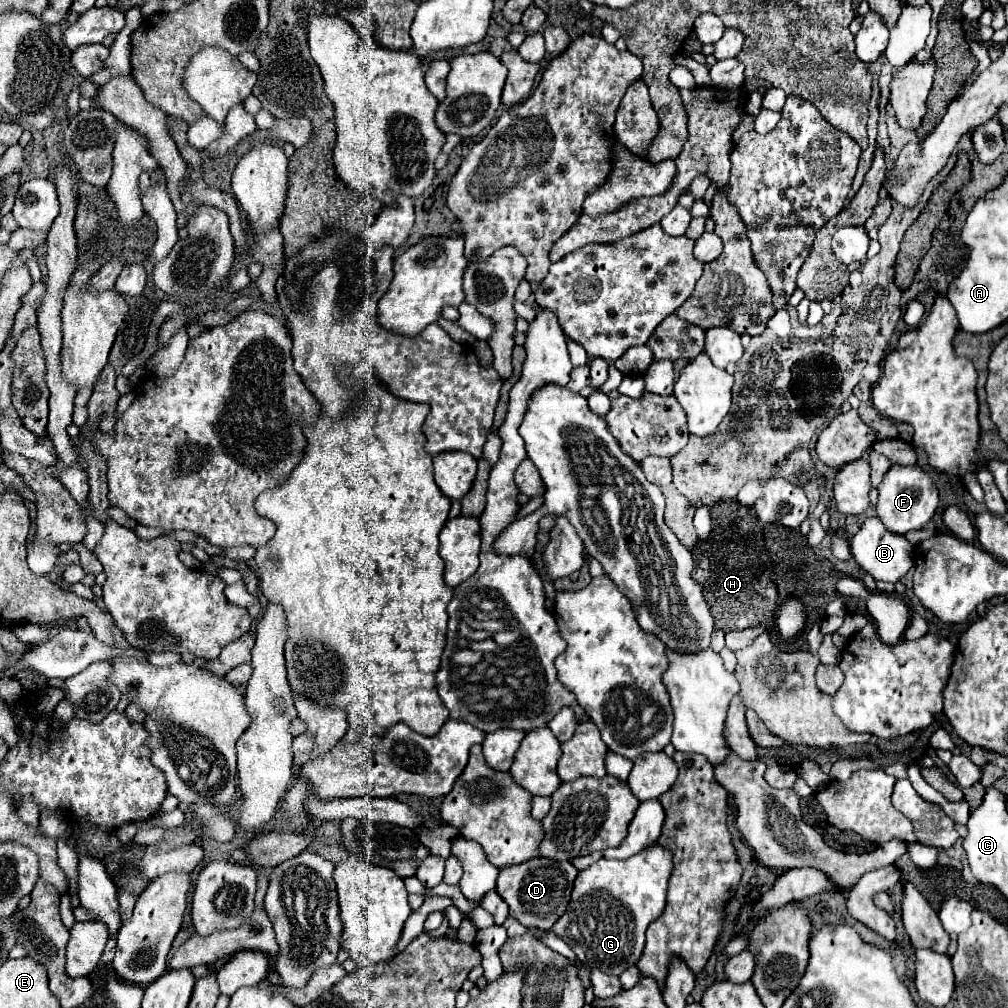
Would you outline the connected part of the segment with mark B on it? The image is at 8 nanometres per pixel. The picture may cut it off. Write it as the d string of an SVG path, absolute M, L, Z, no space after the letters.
M879 517L865 519L857 535L851 539L851 555L859 563L859 567L877 581L897 583L913 567L913 545L903 535L887 531Z

